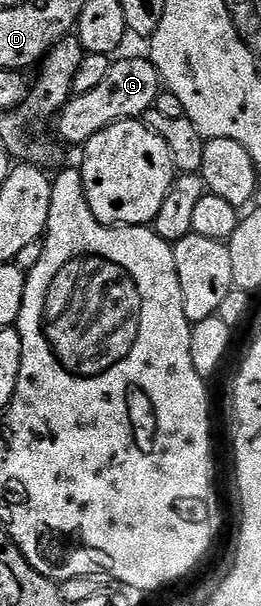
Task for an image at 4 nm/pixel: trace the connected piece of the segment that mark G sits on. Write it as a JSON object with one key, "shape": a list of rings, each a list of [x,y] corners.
{"shape":[[[145,56],[120,58],[118,57],[110,65],[107,77],[96,88],[91,88],[91,92],[83,92],[70,98],[68,104],[57,115],[55,125],[57,125],[58,135],[56,134],[56,137],[62,143],[84,144],[103,128],[116,122],[140,119],[156,107],[157,98],[163,93],[163,83],[155,64]]]}

